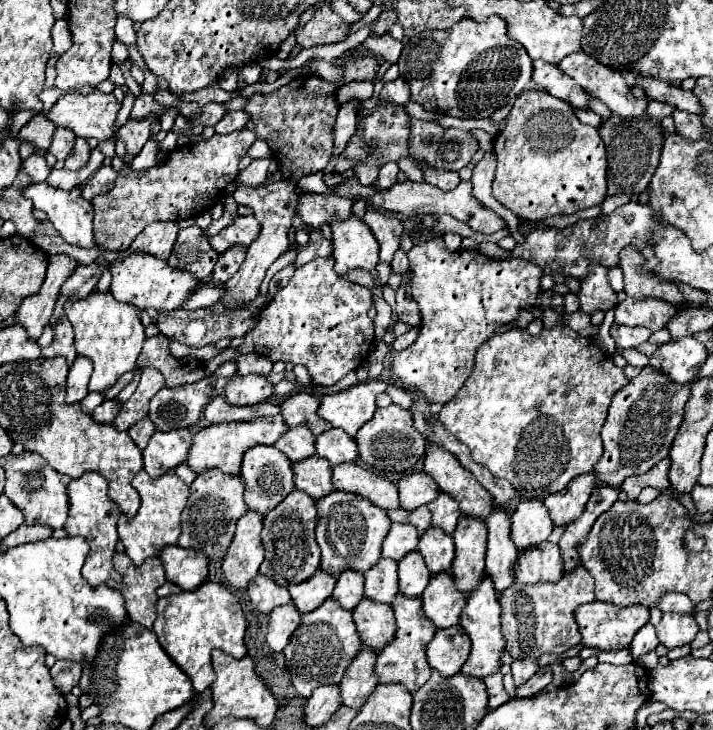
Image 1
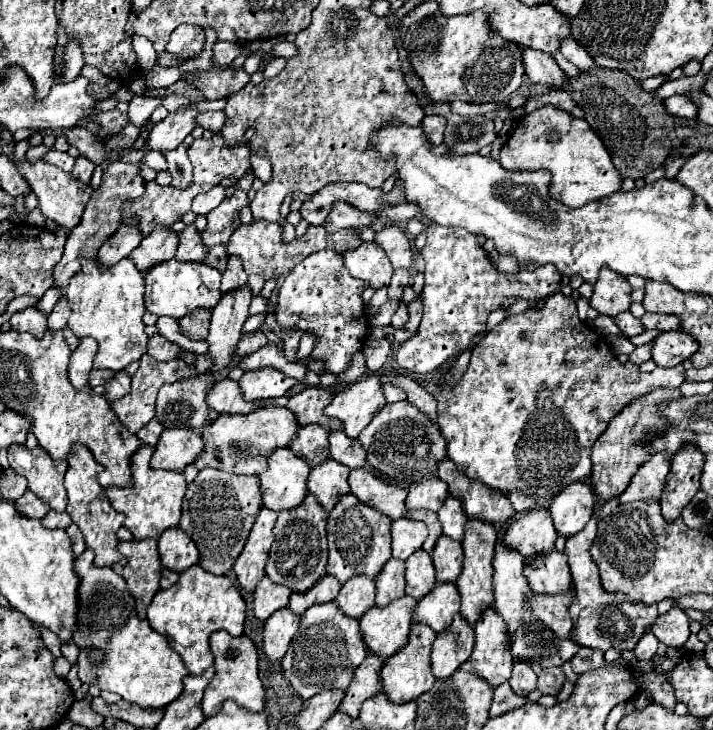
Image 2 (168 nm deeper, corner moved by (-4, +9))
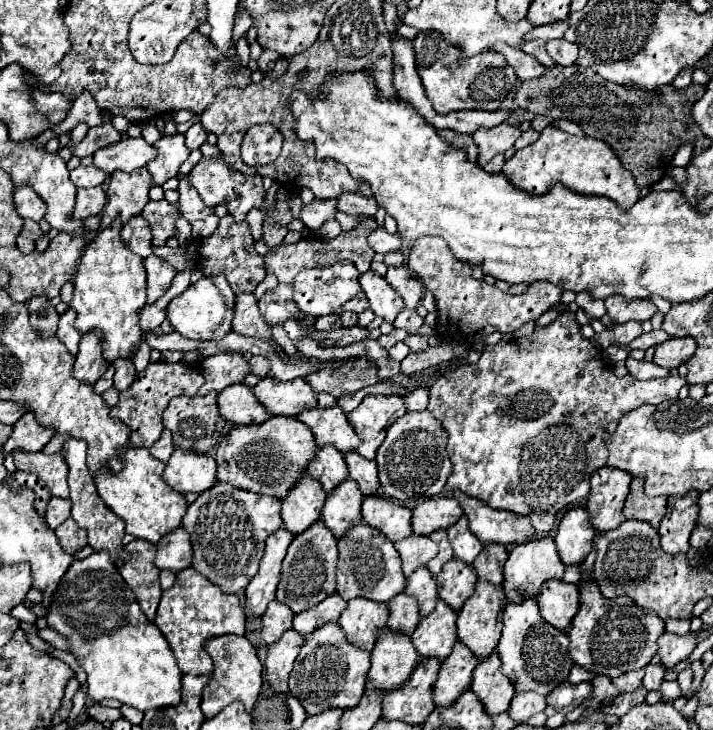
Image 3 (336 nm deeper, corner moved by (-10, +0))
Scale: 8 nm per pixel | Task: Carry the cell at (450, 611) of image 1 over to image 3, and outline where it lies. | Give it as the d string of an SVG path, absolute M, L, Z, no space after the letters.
M437 600L435 610L429 616L421 618L415 632L411 634L419 656L435 656L439 660L447 658L457 640L455 622L455 610L451 610L451 606L447 606L443 600Z

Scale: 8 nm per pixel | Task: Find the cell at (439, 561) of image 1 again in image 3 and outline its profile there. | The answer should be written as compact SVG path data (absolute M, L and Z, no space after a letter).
M451 558L445 562L443 570L437 576L437 592L443 602L447 602L455 612L461 610L465 600L473 594L473 586L477 582L477 574L465 562Z

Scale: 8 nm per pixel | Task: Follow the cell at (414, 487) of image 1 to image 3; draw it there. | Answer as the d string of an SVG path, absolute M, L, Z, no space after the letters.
M435 496L429 500L419 502L413 508L411 526L415 534L431 534L439 528L449 528L461 518L463 510L459 502L451 496Z

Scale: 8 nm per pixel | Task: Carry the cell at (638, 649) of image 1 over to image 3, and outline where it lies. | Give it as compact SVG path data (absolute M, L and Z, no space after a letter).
M647 664L645 666L645 678L643 678L643 686L647 690L657 690L661 680L663 680L663 668L659 664Z

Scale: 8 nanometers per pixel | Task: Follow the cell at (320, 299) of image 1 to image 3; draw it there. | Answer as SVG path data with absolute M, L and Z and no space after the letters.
M337 262L327 268L301 270L295 278L293 302L303 314L311 314L315 318L325 314L335 314L335 310L339 310L343 304L347 304L349 300L353 300L357 294L363 292L357 278L359 278L359 270L351 262Z

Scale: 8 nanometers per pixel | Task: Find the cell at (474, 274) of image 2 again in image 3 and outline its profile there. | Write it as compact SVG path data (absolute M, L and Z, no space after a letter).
M443 238L415 240L407 266L425 284L425 288L431 290L435 296L437 336L443 342L467 342L467 338L479 334L489 324L505 334L511 334L521 324L529 320L537 320L545 310L559 304L561 294L563 294L563 290L559 290L559 286L551 282L535 282L523 294L513 296L513 294L501 292L493 284L475 280L471 276L471 266L467 266L467 262L455 260L453 254L447 250L447 242L443 242Z

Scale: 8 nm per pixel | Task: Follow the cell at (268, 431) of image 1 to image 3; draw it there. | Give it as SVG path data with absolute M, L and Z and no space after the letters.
M271 416L263 424L235 426L217 448L217 480L257 494L285 498L287 490L315 456L315 450L317 446L309 426L291 416Z

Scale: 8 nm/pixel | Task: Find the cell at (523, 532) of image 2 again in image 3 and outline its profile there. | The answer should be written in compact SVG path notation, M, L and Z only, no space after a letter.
M541 536L541 538L529 540L529 542L517 544L509 552L509 558L505 562L505 582L503 582L503 588L505 588L507 600L521 602L523 598L535 598L541 592L539 588L541 588L541 584L545 580L563 578L563 568L565 566L563 566L563 562L559 558L555 540L551 536Z

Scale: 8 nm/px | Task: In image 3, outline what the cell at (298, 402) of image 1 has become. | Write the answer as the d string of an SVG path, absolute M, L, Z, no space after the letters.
M339 406L311 408L303 414L297 414L295 418L311 428L317 446L333 444L339 452L351 452L361 442Z

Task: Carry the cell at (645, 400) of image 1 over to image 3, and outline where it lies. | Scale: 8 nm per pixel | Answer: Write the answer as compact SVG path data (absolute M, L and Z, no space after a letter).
M613 466L595 470L591 476L587 510L597 530L607 532L623 522L623 502L629 494L631 480L631 474L623 474L623 470L615 470Z

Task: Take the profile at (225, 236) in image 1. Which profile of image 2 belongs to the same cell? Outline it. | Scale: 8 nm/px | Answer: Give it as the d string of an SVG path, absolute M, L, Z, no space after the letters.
M253 221L251 225L241 225L233 233L233 237L229 241L229 255L237 255L243 261L245 273L263 275L265 281L269 281L269 279L279 279L283 273L291 271L299 261L303 261L307 255L311 255L315 251L331 247L331 249L339 249L339 253L347 253L347 251L357 249L361 243L363 243L361 237L355 235L353 231L339 231L335 235L335 233L327 233L323 227L309 227L303 237L297 237L291 243L285 243L279 223Z

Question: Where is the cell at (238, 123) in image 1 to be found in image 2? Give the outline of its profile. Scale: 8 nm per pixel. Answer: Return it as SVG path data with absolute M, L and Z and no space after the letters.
M207 111L195 117L195 123L203 129L209 129L213 133L219 133L221 125L225 125L225 113L223 111Z

